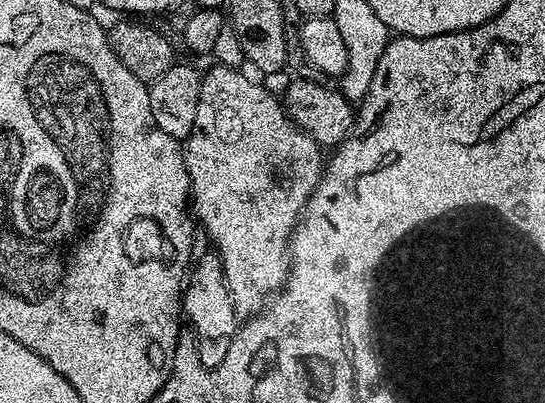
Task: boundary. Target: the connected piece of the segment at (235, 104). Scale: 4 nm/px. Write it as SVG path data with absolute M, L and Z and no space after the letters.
M210 65L210 70L204 71L201 87L199 88L199 112L195 112L195 124L189 137L184 139L183 153L185 167L189 173L189 192L191 195L191 214L194 219L205 229L207 237L213 241L212 249L221 257L221 267L225 273L225 283L229 285L229 294L233 297L233 306L238 315L252 316L261 313L270 296L276 295L285 285L285 281L291 277L291 262L289 256L289 237L301 217L301 211L305 208L305 202L313 195L314 188L319 184L323 173L323 150L316 140L307 136L289 119L285 112L282 99L277 98L269 90L264 90L257 82L252 82L247 75L241 74L240 69L231 66Z

